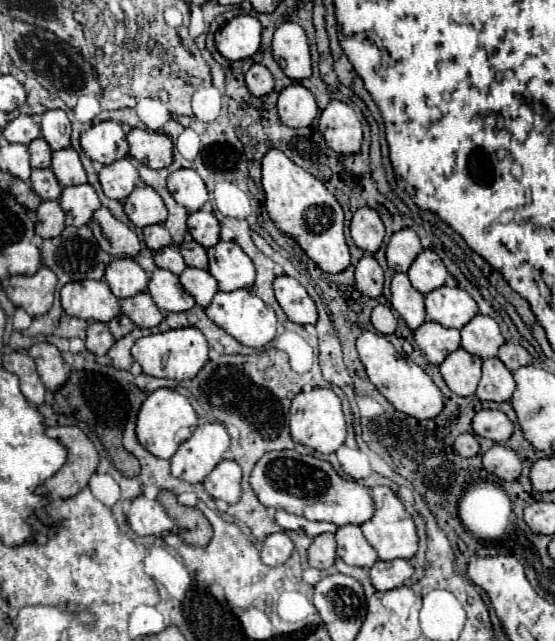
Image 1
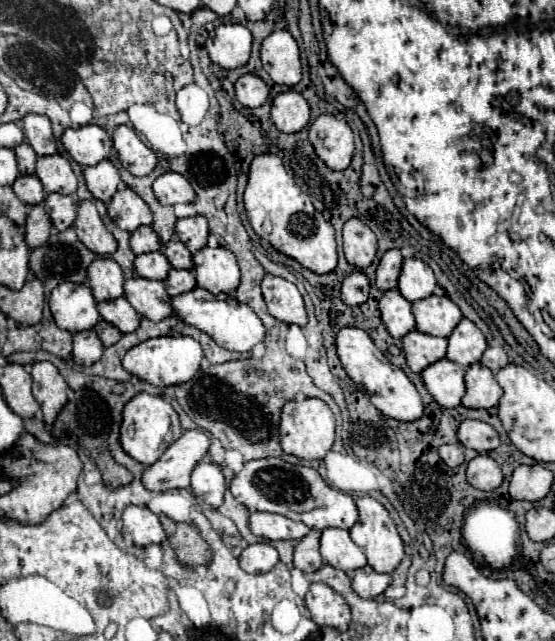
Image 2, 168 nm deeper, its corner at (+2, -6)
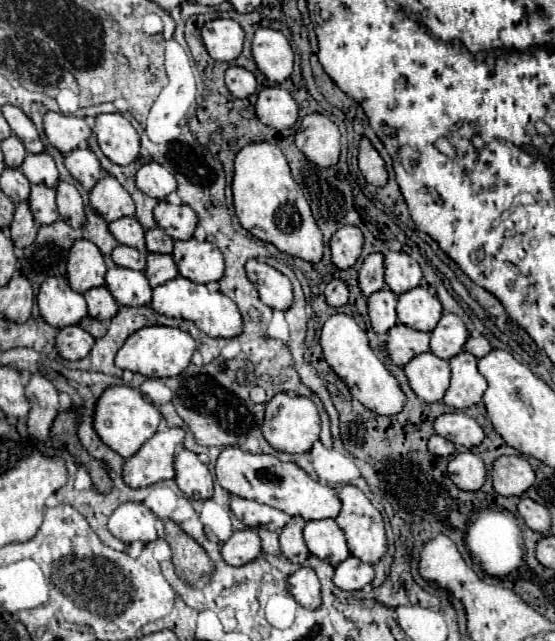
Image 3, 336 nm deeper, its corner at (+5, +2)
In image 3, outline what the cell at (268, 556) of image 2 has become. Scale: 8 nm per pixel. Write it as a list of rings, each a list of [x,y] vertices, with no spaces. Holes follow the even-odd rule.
[[[251,528],[237,530],[231,538],[221,546],[221,556],[229,566],[243,566],[255,560],[261,554],[259,534]]]

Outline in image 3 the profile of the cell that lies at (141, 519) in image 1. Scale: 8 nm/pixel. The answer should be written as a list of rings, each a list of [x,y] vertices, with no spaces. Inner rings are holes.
[[[125,502],[109,516],[107,528],[115,538],[123,540],[125,544],[133,540],[141,540],[147,544],[159,538],[155,524],[157,516],[141,502]]]

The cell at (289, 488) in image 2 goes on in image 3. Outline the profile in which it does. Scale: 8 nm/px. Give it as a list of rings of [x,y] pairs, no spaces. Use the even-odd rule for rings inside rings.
[[[223,448],[215,462],[215,476],[217,476],[217,482],[229,494],[273,506],[289,516],[319,520],[319,518],[335,518],[341,510],[341,500],[337,498],[335,488],[313,480],[297,464],[281,462],[275,456],[251,454],[239,448]]]

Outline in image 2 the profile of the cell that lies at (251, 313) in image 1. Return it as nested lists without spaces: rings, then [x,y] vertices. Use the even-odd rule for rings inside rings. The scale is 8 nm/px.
[[[194,288],[192,292],[186,292],[182,296],[172,298],[172,306],[176,314],[190,326],[206,332],[214,338],[214,342],[226,350],[234,352],[250,352],[256,344],[264,342],[266,328],[262,320],[256,316],[256,312],[248,304],[240,304],[232,296],[214,296],[206,292],[204,288]]]

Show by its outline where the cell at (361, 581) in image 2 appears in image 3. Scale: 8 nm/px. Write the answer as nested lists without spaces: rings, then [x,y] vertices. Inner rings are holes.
[[[349,556],[347,560],[343,560],[333,574],[333,584],[341,590],[361,590],[363,586],[371,584],[375,572],[371,564],[361,562],[355,556]]]

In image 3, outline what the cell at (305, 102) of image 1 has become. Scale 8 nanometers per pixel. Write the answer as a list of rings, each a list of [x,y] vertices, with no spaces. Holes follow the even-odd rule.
[[[267,86],[259,92],[255,102],[255,114],[259,122],[275,130],[291,128],[297,122],[297,104],[291,94],[279,86]]]

